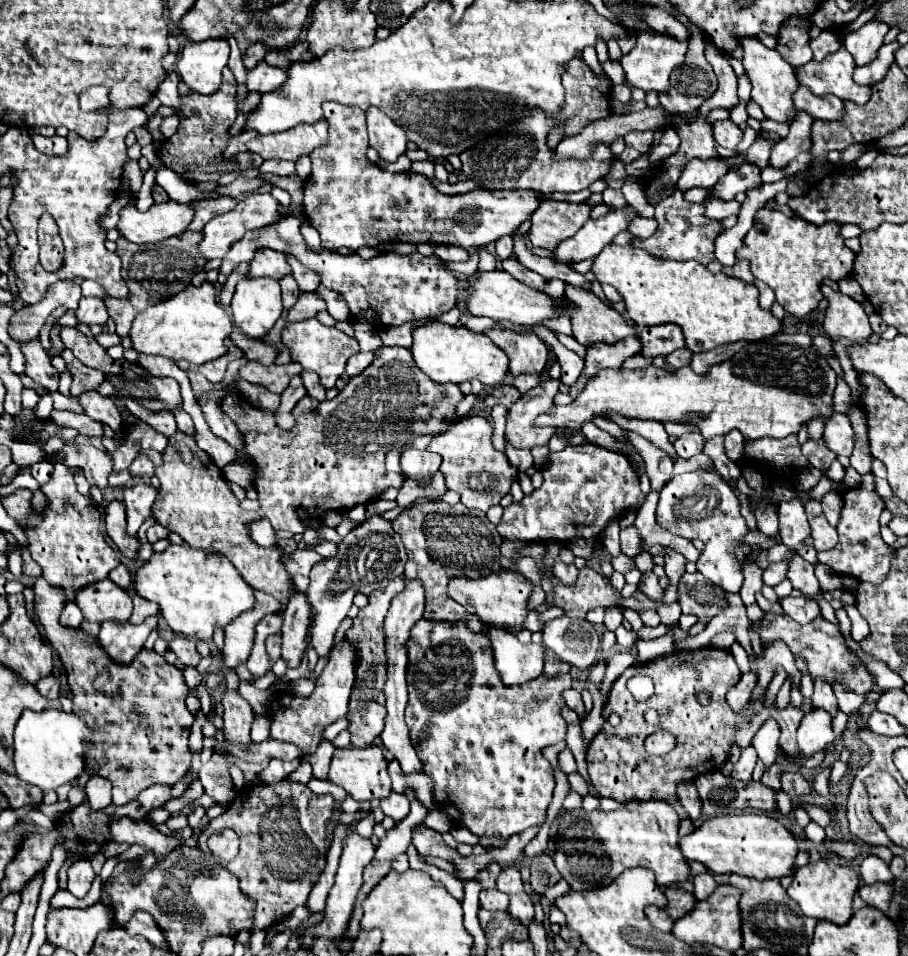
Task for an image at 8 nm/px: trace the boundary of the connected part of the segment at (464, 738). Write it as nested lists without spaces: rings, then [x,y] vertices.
[[[420,619],[410,633],[410,665],[408,665],[408,691],[410,691],[410,701],[406,707],[406,725],[410,727],[410,739],[414,743],[414,749],[418,751],[418,757],[424,763],[426,775],[434,781],[434,801],[436,807],[442,809],[454,823],[464,825],[472,835],[478,839],[482,837],[510,837],[514,833],[520,833],[532,825],[542,825],[546,819],[546,809],[552,801],[552,791],[554,791],[554,769],[548,759],[542,757],[542,749],[548,745],[554,745],[558,741],[564,741],[566,735],[566,721],[562,719],[560,711],[566,705],[562,699],[562,689],[570,689],[570,675],[558,675],[558,677],[538,677],[526,683],[524,687],[514,685],[506,687],[500,679],[498,673],[494,671],[494,661],[490,655],[490,641],[486,639],[484,633],[472,633],[462,627],[462,623],[426,623]]]

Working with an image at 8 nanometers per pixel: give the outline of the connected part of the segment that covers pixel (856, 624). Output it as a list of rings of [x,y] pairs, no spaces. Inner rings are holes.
[[[844,605],[844,611],[848,613],[848,617],[850,617],[850,621],[852,621],[852,631],[850,631],[852,639],[854,639],[854,641],[862,641],[864,635],[868,633],[868,623],[866,623],[866,619],[858,613],[858,609],[856,609],[854,605]]]

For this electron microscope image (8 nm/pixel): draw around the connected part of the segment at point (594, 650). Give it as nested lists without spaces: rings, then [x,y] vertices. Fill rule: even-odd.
[[[558,617],[544,627],[544,645],[564,663],[576,669],[588,669],[598,659],[600,635],[586,619]]]

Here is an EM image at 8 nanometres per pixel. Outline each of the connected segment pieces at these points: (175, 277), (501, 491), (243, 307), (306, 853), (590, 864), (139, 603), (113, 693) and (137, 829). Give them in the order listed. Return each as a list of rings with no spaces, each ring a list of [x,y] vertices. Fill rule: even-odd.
[[[184,231],[182,235],[176,235],[176,237],[170,237],[170,239],[164,239],[162,243],[156,243],[156,245],[146,245],[146,247],[134,247],[132,255],[126,255],[122,257],[124,263],[124,269],[122,269],[122,277],[124,281],[128,283],[128,289],[130,289],[130,295],[122,301],[118,299],[112,299],[108,301],[108,313],[110,317],[114,319],[116,323],[116,333],[120,337],[128,337],[130,335],[130,327],[136,319],[136,315],[140,311],[144,311],[146,307],[150,305],[156,305],[164,299],[170,299],[172,295],[180,293],[182,289],[186,289],[192,281],[192,277],[204,269],[204,259],[202,255],[198,253],[198,243],[202,239],[202,233],[194,233],[194,231]]]
[[[474,415],[474,417],[464,417],[446,433],[436,435],[428,445],[428,451],[438,453],[442,457],[440,473],[444,475],[446,487],[458,491],[466,507],[484,513],[500,503],[500,499],[510,491],[512,477],[518,473],[514,471],[514,467],[510,467],[506,455],[492,447],[490,437],[492,437],[492,423],[484,417]]]
[[[246,277],[238,283],[230,307],[236,327],[252,339],[262,339],[282,313],[280,285],[270,277]]]
[[[280,781],[274,785],[252,785],[238,793],[234,803],[226,809],[224,814],[210,820],[208,827],[198,837],[198,847],[201,842],[207,841],[211,835],[224,830],[232,829],[240,839],[240,853],[234,861],[226,865],[230,873],[240,879],[240,889],[246,897],[254,901],[254,929],[268,929],[278,923],[282,917],[290,915],[298,905],[304,905],[310,889],[316,885],[320,873],[326,865],[326,825],[334,813],[334,797],[332,795],[316,795],[308,789],[308,785],[294,783],[294,781]]]
[[[628,801],[624,809],[618,811],[592,811],[584,813],[584,809],[574,809],[562,813],[562,823],[558,829],[558,843],[556,843],[556,867],[562,877],[570,883],[572,889],[594,889],[610,883],[616,879],[626,867],[646,867],[652,869],[656,875],[656,883],[660,887],[668,887],[672,883],[682,883],[690,879],[690,865],[684,859],[678,847],[678,829],[680,817],[670,803],[664,801]]]
[[[130,589],[128,593],[130,593],[132,601],[134,601],[134,611],[132,611],[130,623],[138,625],[138,623],[142,623],[146,617],[150,617],[150,615],[156,615],[156,613],[158,613],[158,607],[154,607],[154,603],[150,603],[150,601],[142,599],[140,595],[136,595],[136,591],[134,591],[134,589]]]
[[[38,577],[34,585],[34,597],[36,615],[46,631],[46,639],[58,651],[66,667],[68,687],[74,693],[74,715],[84,719],[92,733],[92,741],[86,747],[86,763],[90,765],[88,769],[94,775],[102,775],[112,781],[112,801],[132,801],[138,797],[138,789],[146,789],[154,783],[174,785],[190,769],[192,759],[188,749],[188,731],[192,727],[194,715],[184,703],[190,689],[184,683],[182,671],[166,663],[166,659],[156,651],[148,649],[142,649],[132,663],[120,665],[108,657],[96,637],[86,635],[82,629],[70,631],[70,627],[60,623],[60,613],[68,601],[62,587],[54,587],[46,579]]]
[[[108,817],[108,831],[110,831],[110,841],[112,843],[138,843],[144,847],[152,847],[160,857],[168,855],[172,849],[180,845],[178,837],[168,837],[160,833],[154,825],[148,825],[146,821],[134,821],[134,819],[122,819],[122,817]]]

